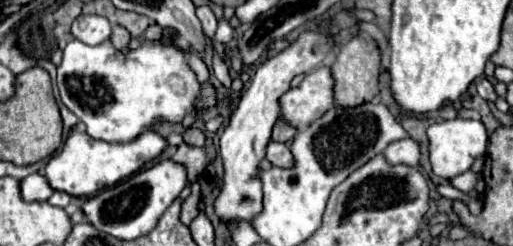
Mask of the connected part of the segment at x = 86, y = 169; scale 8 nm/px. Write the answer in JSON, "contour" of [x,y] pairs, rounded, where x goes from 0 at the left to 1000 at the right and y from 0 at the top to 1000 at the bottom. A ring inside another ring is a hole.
{"contour":[[[140,533],[117,606],[113,630],[101,630],[97,663],[90,671],[90,728],[101,768],[125,776],[133,793],[148,801],[179,801],[191,776],[226,752],[234,728],[246,728],[261,711],[269,687],[277,687],[288,654],[304,646],[320,606],[327,598],[327,573],[316,565],[304,533],[281,533],[269,565],[257,581],[203,581],[191,565],[172,557],[168,541]]]}

